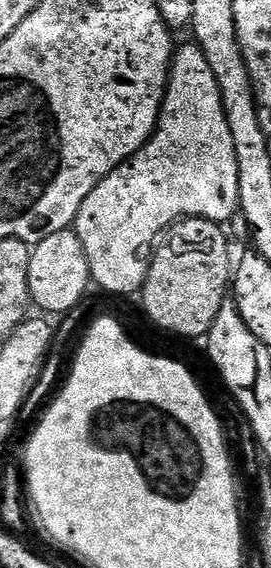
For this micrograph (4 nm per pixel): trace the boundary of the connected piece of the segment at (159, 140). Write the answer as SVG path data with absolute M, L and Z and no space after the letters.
M195 43L188 44L178 44L174 48L173 64L169 66L169 85L165 88L165 98L161 104L161 115L157 118L157 129L153 136L145 142L145 145L138 153L131 155L131 159L127 159L119 167L115 167L115 171L111 171L111 175L107 175L102 179L95 187L95 191L91 191L91 195L87 195L87 199L83 199L83 207L79 207L75 232L79 243L83 243L83 251L87 255L92 284L96 288L98 285L105 293L114 293L117 297L129 297L132 293L133 296L140 294L149 274L149 262L151 260L150 250L147 251L145 248L149 244L152 246L162 234L172 229L177 222L183 221L187 217L202 217L208 221L226 223L225 221L231 220L233 216L236 218L239 213L241 204L239 199L239 163L235 159L235 142L231 140L231 127L227 123L223 111L223 99L219 91L219 83L215 83L215 74L211 72L211 67L207 64L207 55L203 55L203 51Z

